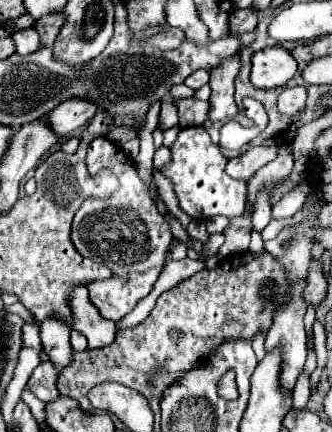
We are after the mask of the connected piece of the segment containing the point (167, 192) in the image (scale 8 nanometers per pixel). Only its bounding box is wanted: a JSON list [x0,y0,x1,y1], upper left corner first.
[155,171,191,227]

